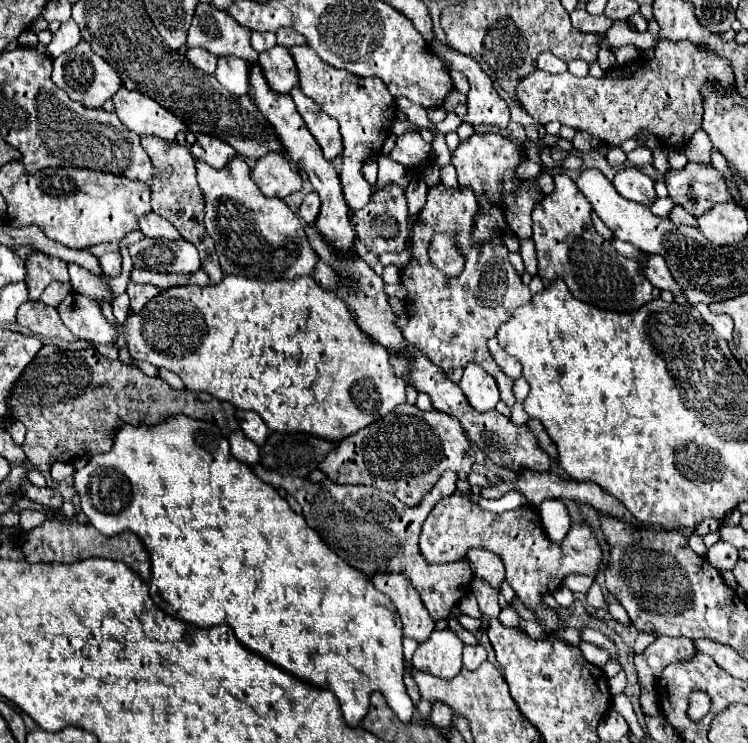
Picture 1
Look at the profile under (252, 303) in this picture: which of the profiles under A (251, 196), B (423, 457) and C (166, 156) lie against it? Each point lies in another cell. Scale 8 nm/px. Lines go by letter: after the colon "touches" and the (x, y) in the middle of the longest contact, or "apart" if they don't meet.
A: touches (264, 280)
B: touches (372, 424)
C: touches (220, 282)

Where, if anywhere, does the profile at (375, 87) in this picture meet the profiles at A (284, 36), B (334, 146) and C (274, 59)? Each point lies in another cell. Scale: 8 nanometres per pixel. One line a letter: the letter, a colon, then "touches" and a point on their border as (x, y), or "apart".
A: touches (297, 45)
B: touches (328, 115)
C: touches (295, 66)

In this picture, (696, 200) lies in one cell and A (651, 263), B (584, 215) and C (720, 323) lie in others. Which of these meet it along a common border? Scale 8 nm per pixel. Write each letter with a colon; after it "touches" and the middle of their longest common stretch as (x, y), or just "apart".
A: apart
B: apart
C: apart

